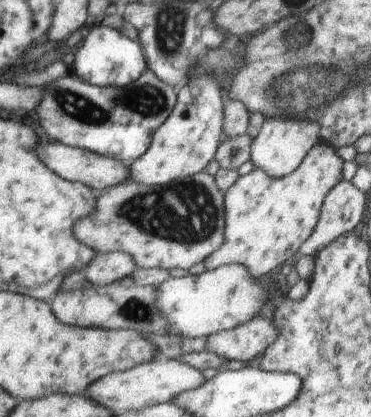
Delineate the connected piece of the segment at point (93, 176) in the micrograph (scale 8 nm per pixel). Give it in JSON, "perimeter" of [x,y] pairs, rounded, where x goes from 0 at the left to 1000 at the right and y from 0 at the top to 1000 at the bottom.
{"perimeter":[[[127,331],[108,336],[100,365],[111,369],[116,388],[132,388],[132,403],[148,417],[164,417],[175,432],[208,434],[243,446],[261,463],[283,460],[299,448],[323,444],[350,427],[348,396],[313,379],[286,376],[259,365],[216,357],[213,353],[189,353],[154,338],[154,343],[127,343]]]}

